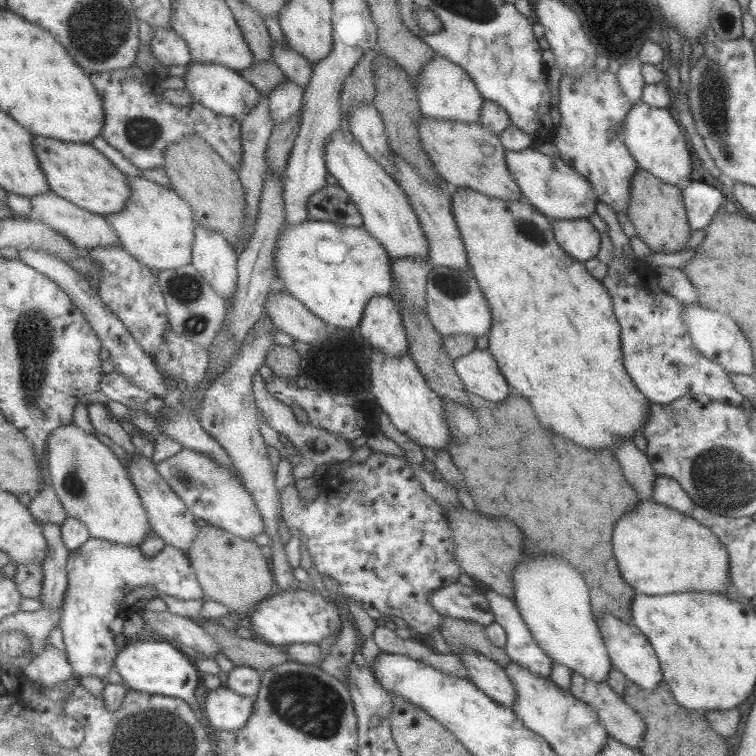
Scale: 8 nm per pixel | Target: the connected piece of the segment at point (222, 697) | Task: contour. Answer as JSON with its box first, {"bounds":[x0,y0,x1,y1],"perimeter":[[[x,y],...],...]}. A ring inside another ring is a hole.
{"bounds":[205,681,257,732],"perimeter":[[[223,681],[210,690],[205,705],[205,720],[211,730],[238,732],[248,726],[254,716],[257,698],[242,696]]]}

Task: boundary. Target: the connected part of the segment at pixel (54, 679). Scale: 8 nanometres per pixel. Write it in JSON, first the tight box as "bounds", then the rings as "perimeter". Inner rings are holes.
{"bounds":[25,642,75,690],"perimeter":[[[48,642],[44,654],[34,657],[25,669],[26,674],[38,684],[42,690],[52,690],[64,682],[68,682],[74,676],[75,668],[70,662],[68,654],[54,648]]]}

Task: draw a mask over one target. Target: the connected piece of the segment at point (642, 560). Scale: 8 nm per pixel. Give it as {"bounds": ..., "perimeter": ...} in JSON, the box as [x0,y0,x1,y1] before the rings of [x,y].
{"bounds":[614,499,730,596],"perimeter":[[[653,499],[640,500],[632,512],[624,514],[614,528],[614,554],[618,558],[624,580],[636,588],[637,593],[648,596],[660,596],[674,592],[714,592],[726,594],[730,586],[730,559],[728,551],[720,539],[698,520],[690,518],[656,503]]]}

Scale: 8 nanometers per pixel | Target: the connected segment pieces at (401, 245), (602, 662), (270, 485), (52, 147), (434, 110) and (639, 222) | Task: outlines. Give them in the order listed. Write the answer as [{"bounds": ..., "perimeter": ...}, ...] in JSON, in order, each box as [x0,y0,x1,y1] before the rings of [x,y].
[{"bounds":[326,130,429,261],"perimeter":[[[338,130],[326,146],[326,159],[330,173],[353,196],[365,216],[365,227],[388,249],[392,260],[402,256],[428,261],[429,239],[422,228],[420,217],[414,212],[405,189],[386,173],[385,166],[372,156],[350,130]]]},{"bounds":[510,554,613,682],"perimeter":[[[524,554],[524,560],[514,568],[510,579],[514,583],[514,603],[535,642],[554,662],[564,664],[588,680],[606,682],[613,664],[591,608],[588,584],[566,560],[544,556],[532,562],[530,558]]]},{"bounds":[200,313,300,591],"perimeter":[[[266,313],[260,322],[255,326],[255,336],[253,341],[244,344],[244,349],[240,357],[234,361],[233,366],[220,376],[219,380],[212,385],[207,392],[206,401],[200,402],[201,410],[200,420],[203,428],[208,430],[216,440],[218,440],[232,455],[236,469],[240,471],[245,486],[257,500],[259,508],[266,519],[266,534],[272,536],[271,548],[273,550],[272,567],[277,577],[277,586],[279,591],[300,591],[299,581],[294,576],[294,568],[288,560],[285,545],[280,538],[280,522],[283,510],[280,510],[282,502],[282,493],[278,490],[278,478],[276,478],[277,468],[272,464],[270,452],[266,438],[260,430],[260,413],[256,396],[254,396],[254,376],[260,372],[262,366],[268,363],[268,352],[276,346],[274,339],[274,330],[277,326],[274,319]]]},{"bounds":[34,134,134,215],"perimeter":[[[38,134],[34,138],[34,143],[54,193],[101,215],[118,214],[126,210],[134,194],[130,176],[124,174],[106,154],[94,148],[92,143],[66,142]]]},{"bounds":[415,55,485,124],"perimeter":[[[437,55],[426,64],[424,70],[416,78],[415,88],[418,92],[419,107],[424,116],[442,120],[458,120],[468,124],[478,123],[478,116],[485,98],[476,88],[470,75],[450,62],[450,59]]]},{"bounds":[627,168,693,252],"perimeter":[[[639,168],[630,178],[630,204],[628,204],[627,215],[635,226],[637,236],[653,252],[678,252],[686,249],[693,230],[688,223],[683,189],[680,186],[662,182],[656,176]]]}]

